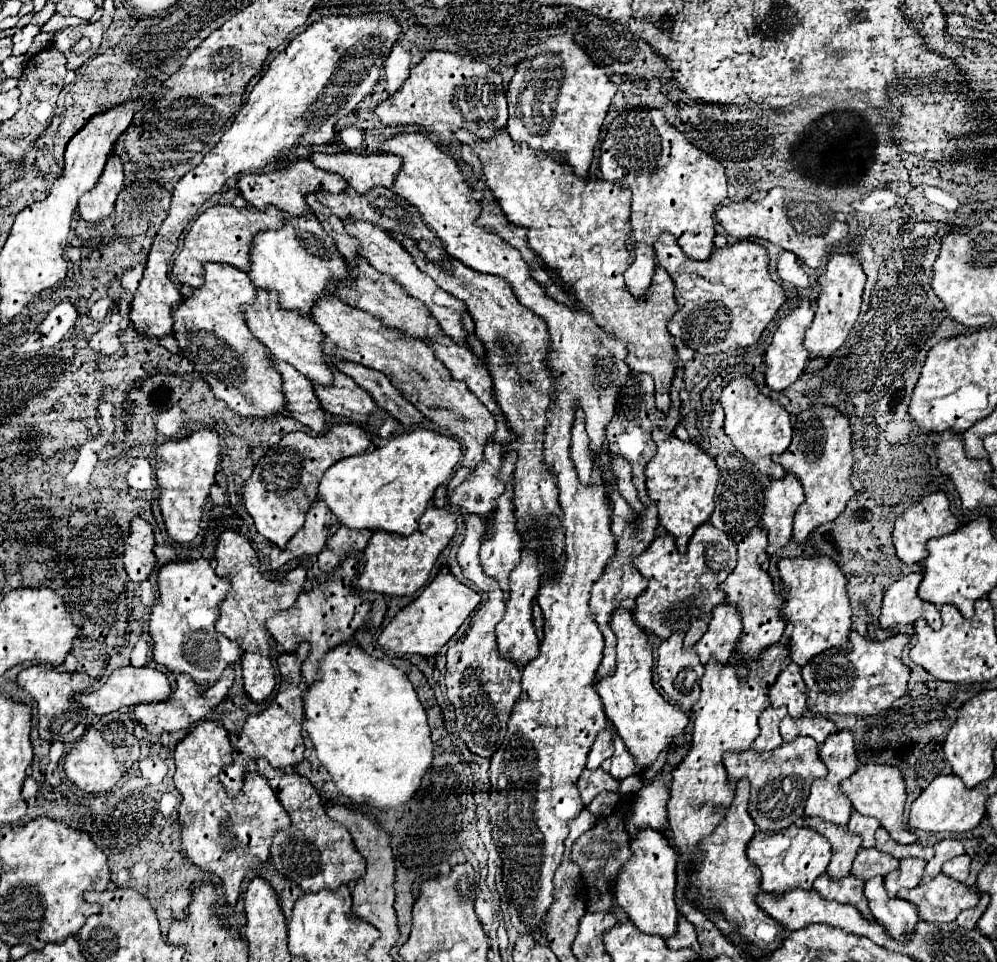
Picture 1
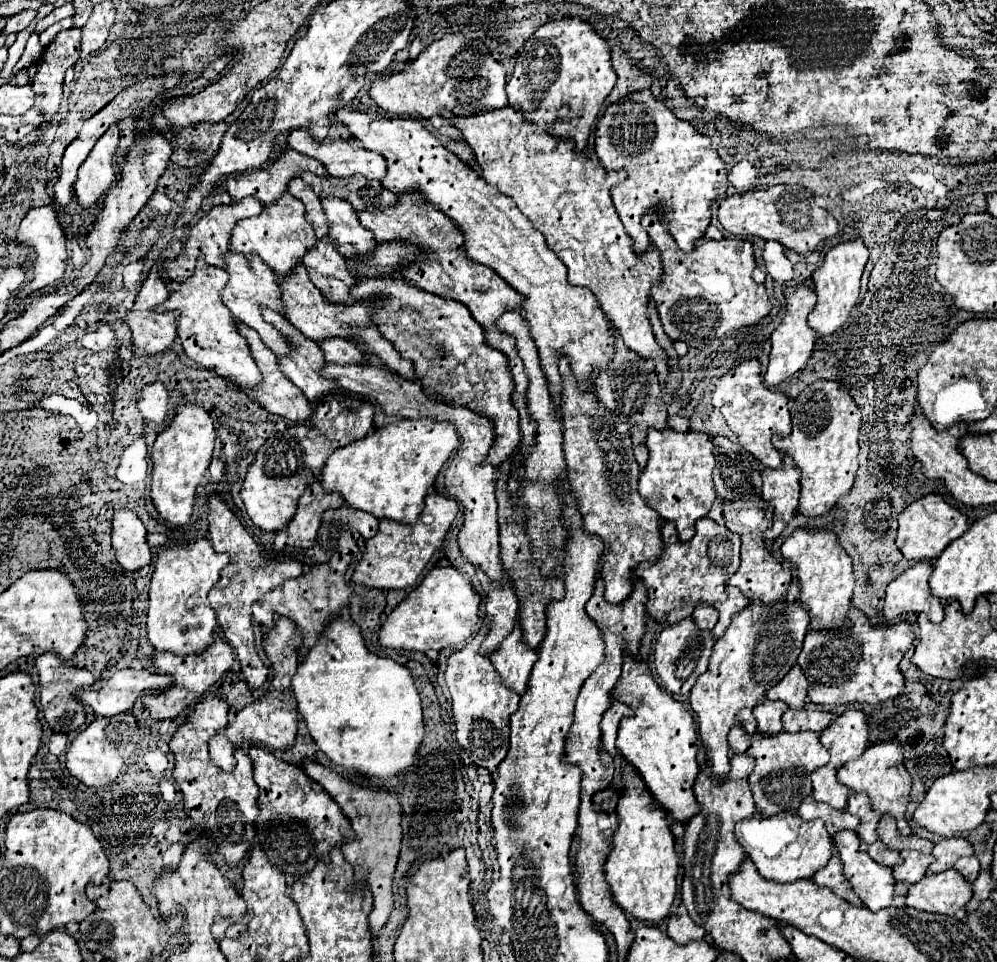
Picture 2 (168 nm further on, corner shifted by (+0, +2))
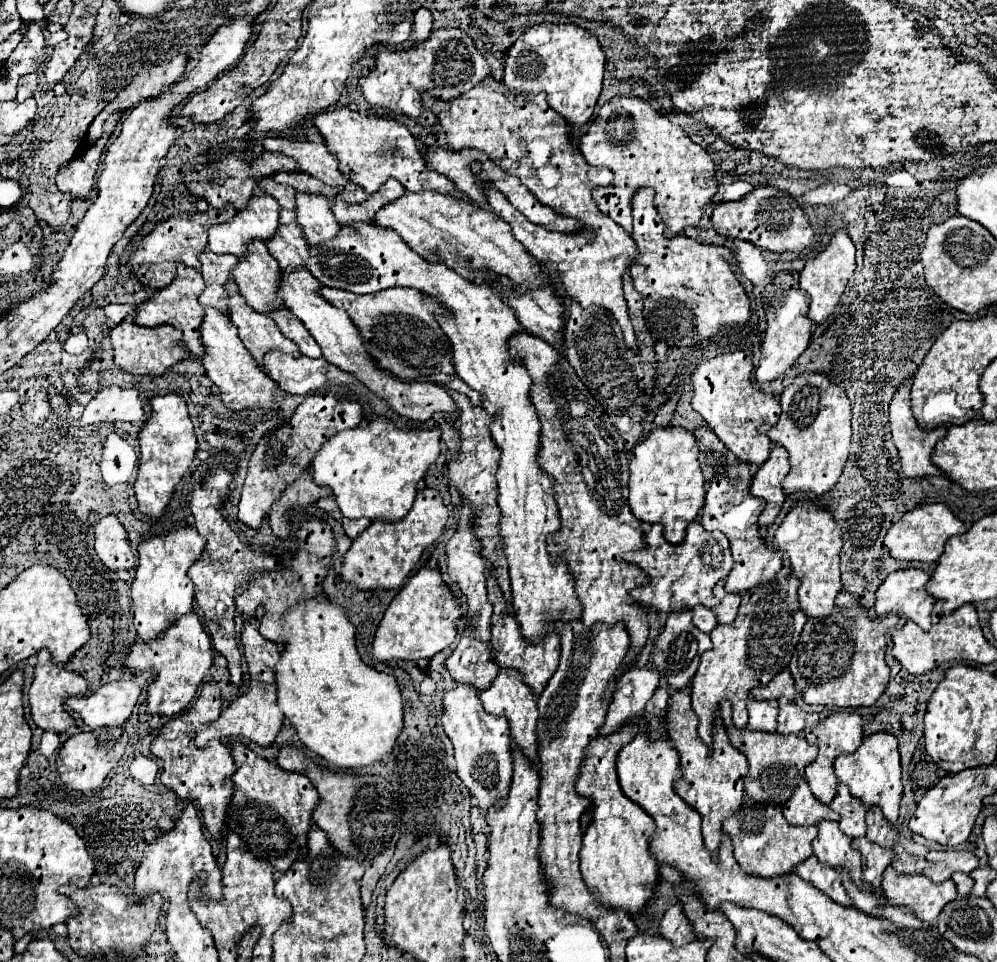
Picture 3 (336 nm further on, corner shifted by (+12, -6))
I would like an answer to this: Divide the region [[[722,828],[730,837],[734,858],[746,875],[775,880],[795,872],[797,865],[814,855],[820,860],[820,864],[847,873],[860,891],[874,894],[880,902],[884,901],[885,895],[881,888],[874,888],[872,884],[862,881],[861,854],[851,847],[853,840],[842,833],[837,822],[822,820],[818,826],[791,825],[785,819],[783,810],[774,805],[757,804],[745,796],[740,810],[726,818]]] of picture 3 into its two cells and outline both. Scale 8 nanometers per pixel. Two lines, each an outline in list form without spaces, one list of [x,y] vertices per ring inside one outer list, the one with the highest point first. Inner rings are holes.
[[[748,796],[743,798],[740,810],[726,818],[722,828],[730,837],[734,858],[742,871],[765,880],[775,880],[795,872],[797,865],[814,855],[812,844],[818,835],[817,826],[791,825],[783,810],[774,805],[757,804]]]
[[[822,820],[817,827],[818,835],[812,847],[820,864],[847,873],[857,889],[878,896],[880,902],[884,901],[885,895],[881,888],[874,888],[872,884],[862,881],[861,854],[851,847],[853,840],[842,833],[837,822]]]

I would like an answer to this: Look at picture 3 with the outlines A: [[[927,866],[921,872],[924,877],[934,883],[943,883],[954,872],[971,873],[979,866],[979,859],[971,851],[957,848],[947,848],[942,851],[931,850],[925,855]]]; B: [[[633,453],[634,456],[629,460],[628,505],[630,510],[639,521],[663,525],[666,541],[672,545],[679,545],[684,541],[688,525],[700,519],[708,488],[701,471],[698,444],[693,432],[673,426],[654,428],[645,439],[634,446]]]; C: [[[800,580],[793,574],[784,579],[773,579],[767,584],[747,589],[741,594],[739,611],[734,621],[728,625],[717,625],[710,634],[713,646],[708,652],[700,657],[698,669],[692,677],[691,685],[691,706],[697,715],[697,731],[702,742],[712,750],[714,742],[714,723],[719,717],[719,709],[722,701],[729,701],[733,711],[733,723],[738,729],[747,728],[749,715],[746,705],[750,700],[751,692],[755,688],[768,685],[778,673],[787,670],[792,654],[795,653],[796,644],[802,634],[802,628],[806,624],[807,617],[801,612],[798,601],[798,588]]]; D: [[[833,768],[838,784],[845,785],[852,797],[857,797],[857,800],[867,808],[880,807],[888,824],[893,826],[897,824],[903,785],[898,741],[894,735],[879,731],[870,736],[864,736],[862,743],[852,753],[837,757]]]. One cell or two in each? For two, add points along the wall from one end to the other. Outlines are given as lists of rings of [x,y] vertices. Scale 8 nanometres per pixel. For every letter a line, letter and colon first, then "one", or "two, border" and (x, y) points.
A: one
B: one
C: one
D: one

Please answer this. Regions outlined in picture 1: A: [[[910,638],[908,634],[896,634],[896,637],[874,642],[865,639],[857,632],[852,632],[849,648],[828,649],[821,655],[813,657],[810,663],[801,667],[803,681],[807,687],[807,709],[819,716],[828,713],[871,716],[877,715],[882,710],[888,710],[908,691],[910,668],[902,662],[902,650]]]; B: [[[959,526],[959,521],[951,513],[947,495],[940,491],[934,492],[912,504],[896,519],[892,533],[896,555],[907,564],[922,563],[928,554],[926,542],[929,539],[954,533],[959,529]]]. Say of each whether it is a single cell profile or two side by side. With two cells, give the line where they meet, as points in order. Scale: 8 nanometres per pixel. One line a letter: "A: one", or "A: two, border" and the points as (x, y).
A: one
B: one

